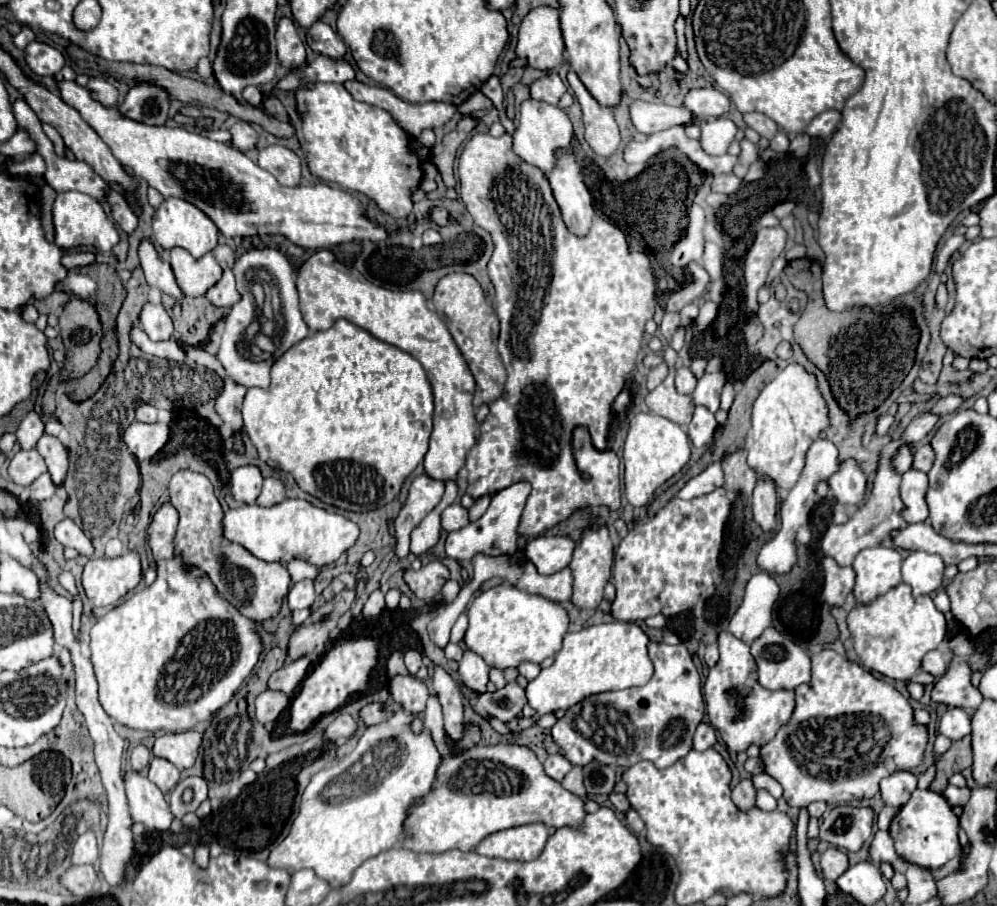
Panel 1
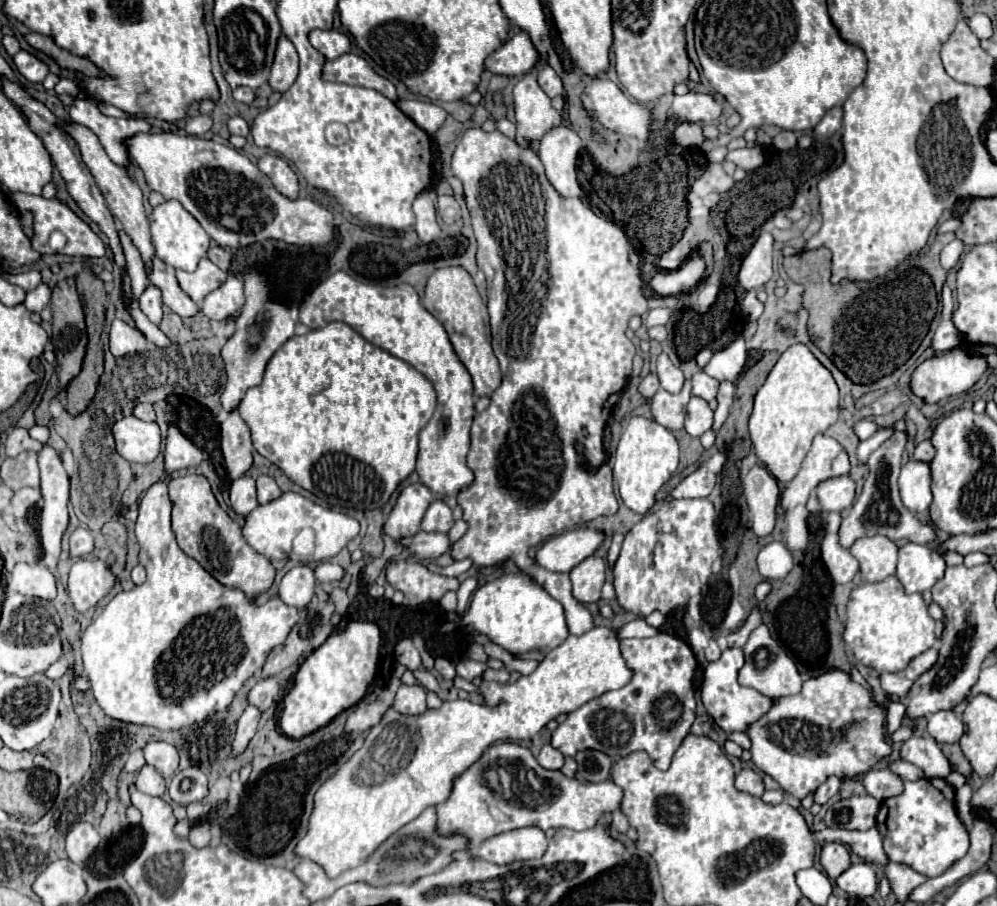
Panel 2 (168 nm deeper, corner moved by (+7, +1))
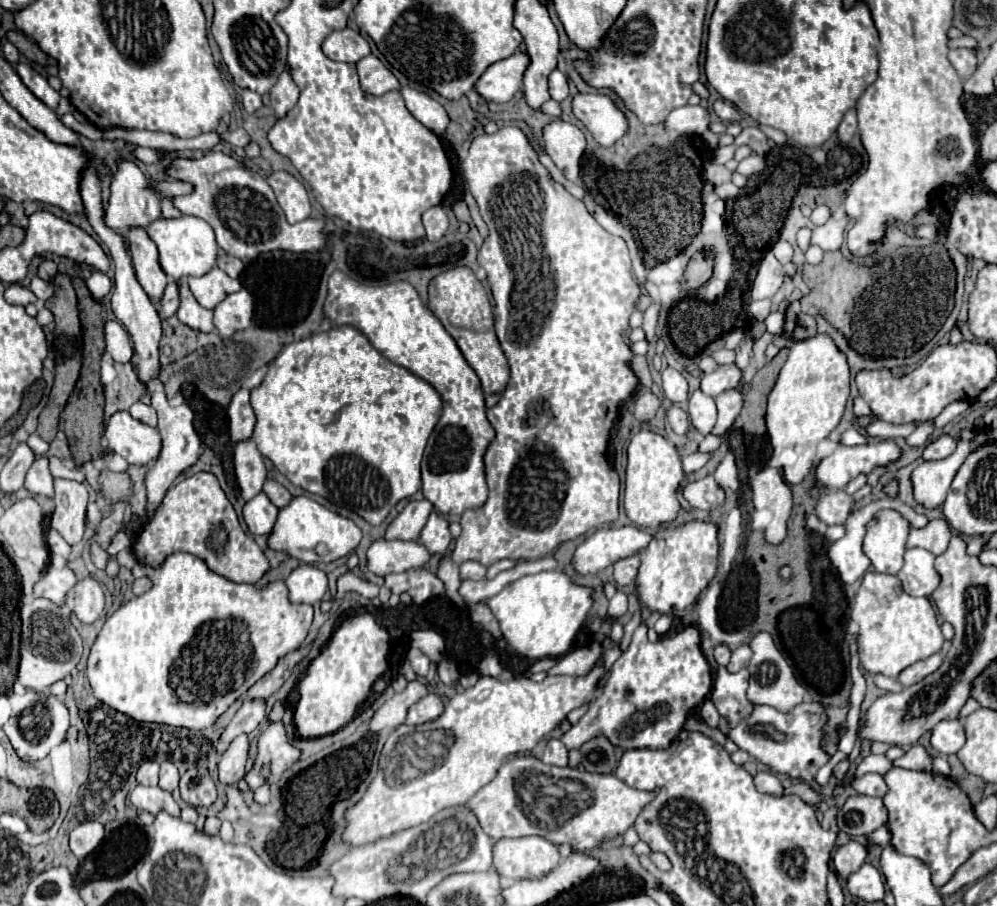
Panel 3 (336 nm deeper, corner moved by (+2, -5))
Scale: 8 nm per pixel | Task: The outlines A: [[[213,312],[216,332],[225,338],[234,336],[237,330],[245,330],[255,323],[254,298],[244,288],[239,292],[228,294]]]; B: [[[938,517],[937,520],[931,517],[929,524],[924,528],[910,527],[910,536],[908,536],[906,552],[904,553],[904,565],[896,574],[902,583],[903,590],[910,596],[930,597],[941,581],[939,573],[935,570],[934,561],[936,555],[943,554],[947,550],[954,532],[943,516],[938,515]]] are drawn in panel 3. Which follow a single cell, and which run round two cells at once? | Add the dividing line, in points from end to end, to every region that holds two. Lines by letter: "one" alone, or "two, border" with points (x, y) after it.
A: one
B: two, border (906, 549), (920, 546), (928, 549), (935, 555)

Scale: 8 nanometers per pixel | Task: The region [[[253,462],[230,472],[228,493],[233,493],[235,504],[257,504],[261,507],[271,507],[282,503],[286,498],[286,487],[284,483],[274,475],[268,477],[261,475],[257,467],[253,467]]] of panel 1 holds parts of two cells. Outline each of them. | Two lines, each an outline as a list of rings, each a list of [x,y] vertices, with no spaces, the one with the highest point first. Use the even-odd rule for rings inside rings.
[[[247,462],[246,465],[230,472],[228,493],[233,493],[235,504],[256,504],[261,494],[262,484],[265,478],[264,473],[257,467],[253,467],[253,462]]]
[[[265,475],[261,494],[256,501],[256,504],[261,507],[271,507],[282,503],[286,498],[286,487],[284,483],[274,475],[274,477],[268,477]]]

